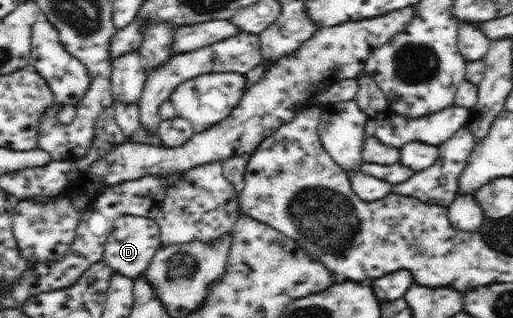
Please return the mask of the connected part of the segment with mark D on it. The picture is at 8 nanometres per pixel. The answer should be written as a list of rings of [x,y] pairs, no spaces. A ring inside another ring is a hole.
[[[137,216],[117,217],[115,228],[109,235],[104,246],[102,260],[110,266],[115,273],[119,273],[127,278],[135,279],[144,270],[147,270],[153,256],[160,248],[160,228],[151,218]]]

